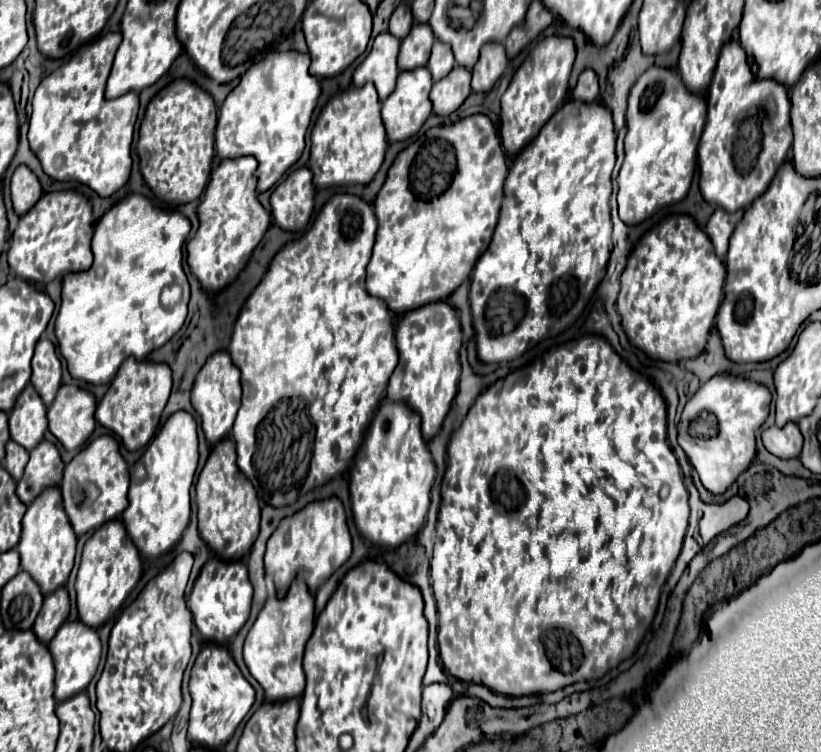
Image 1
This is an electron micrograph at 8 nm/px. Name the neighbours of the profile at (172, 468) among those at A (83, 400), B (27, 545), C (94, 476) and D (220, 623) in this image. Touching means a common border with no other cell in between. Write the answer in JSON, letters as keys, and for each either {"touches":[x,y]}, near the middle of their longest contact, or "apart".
{"A":"apart","B":"apart","C":{"touches":[127,499]},"D":"apart"}

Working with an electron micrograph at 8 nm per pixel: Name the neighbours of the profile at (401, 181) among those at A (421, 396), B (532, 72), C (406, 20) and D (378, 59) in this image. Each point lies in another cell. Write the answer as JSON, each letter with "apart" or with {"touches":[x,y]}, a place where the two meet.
{"A":{"touches":[424,305]},"B":{"touches":[501,143]},"C":"apart","D":"apart"}

